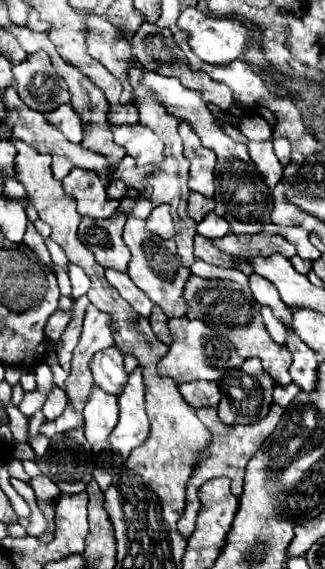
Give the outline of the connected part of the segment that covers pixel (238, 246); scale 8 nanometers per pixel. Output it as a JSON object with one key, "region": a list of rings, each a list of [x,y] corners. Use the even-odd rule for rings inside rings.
{"region":[[[231,232],[223,238],[213,238],[209,242],[225,254],[231,254],[235,258],[245,258],[245,260],[253,256],[271,256],[271,254],[293,258],[297,254],[295,246],[287,242],[283,236],[271,236],[265,232],[251,234],[251,236],[237,236]]]}

